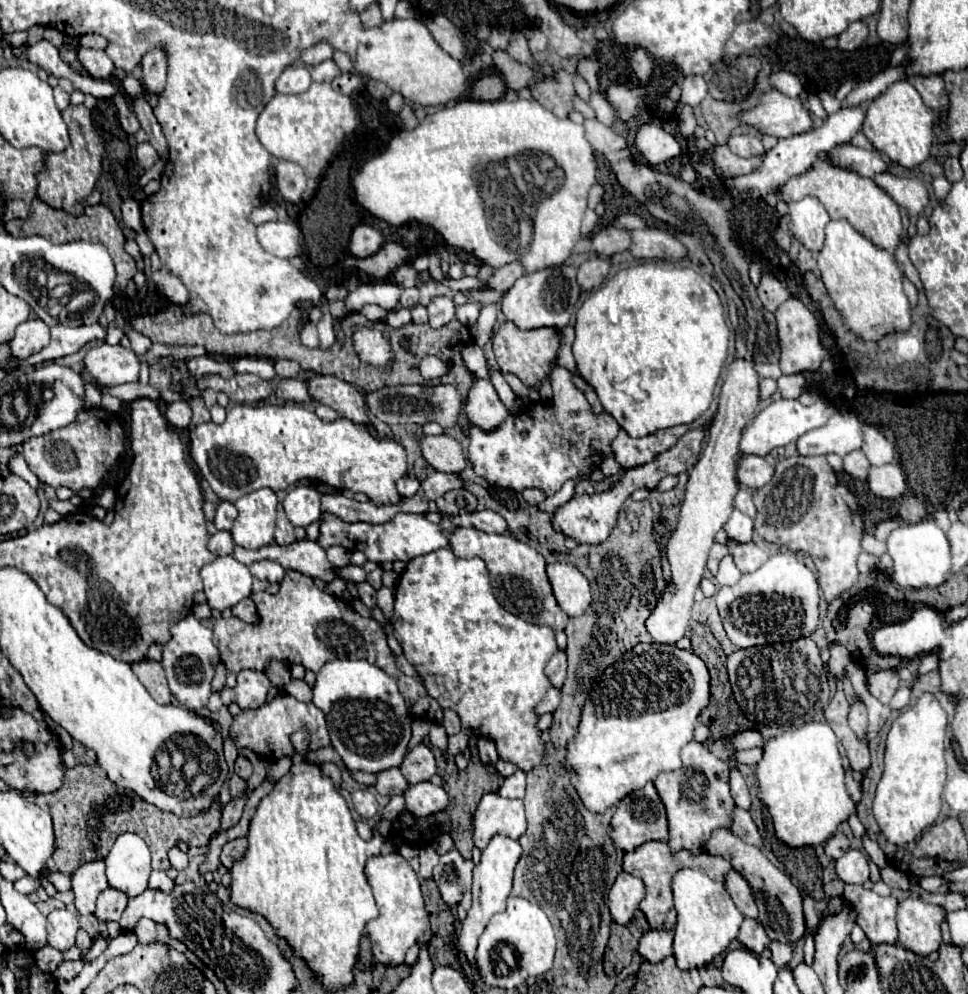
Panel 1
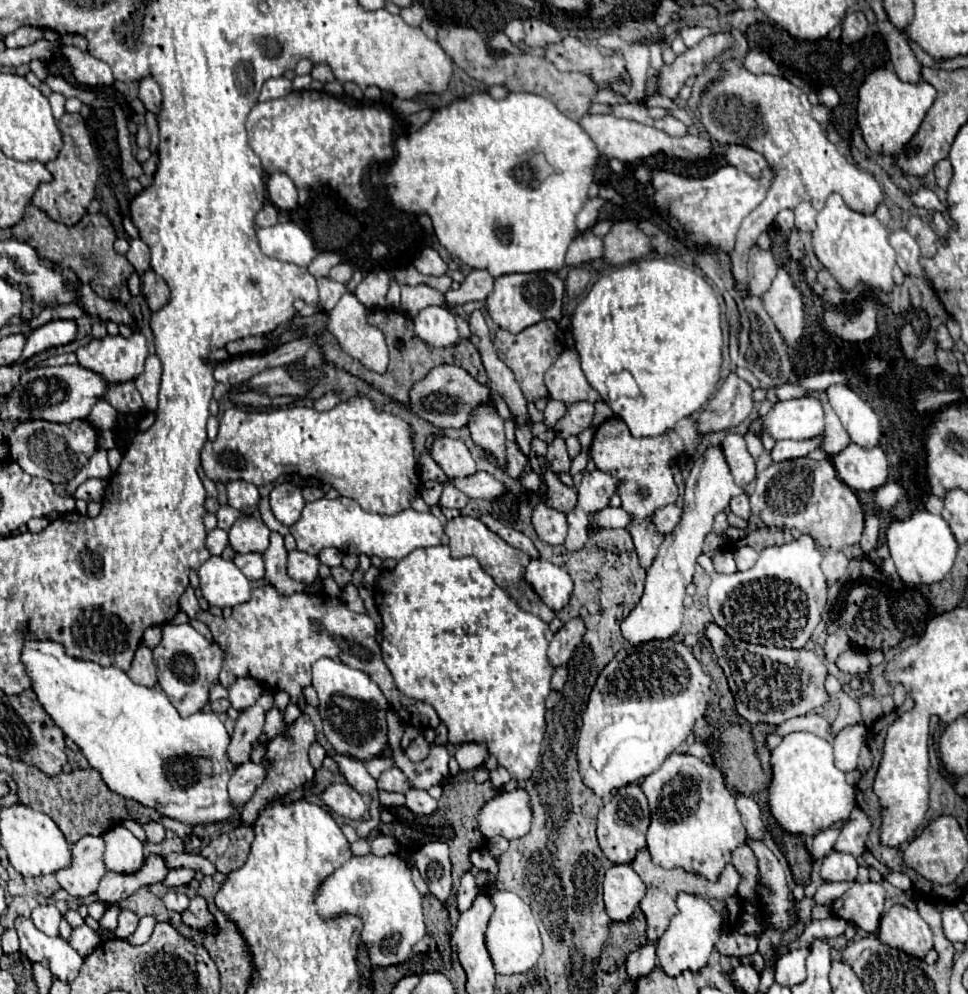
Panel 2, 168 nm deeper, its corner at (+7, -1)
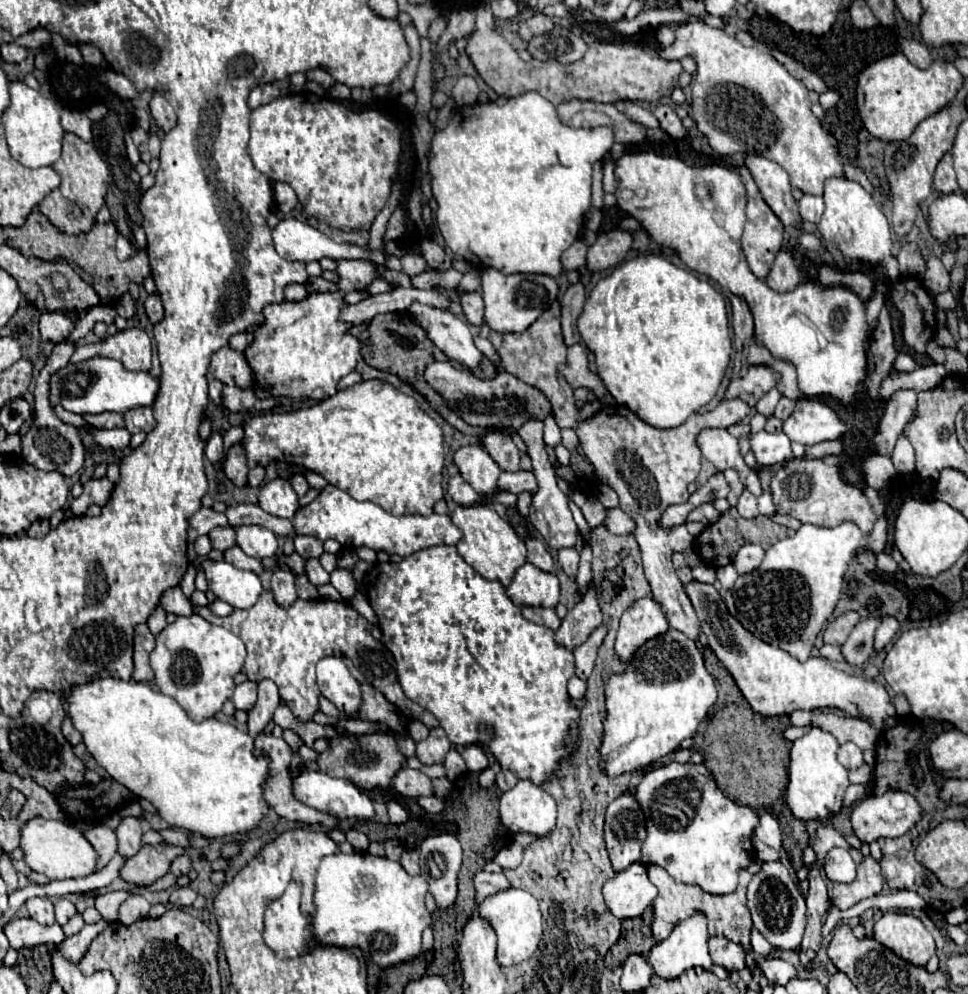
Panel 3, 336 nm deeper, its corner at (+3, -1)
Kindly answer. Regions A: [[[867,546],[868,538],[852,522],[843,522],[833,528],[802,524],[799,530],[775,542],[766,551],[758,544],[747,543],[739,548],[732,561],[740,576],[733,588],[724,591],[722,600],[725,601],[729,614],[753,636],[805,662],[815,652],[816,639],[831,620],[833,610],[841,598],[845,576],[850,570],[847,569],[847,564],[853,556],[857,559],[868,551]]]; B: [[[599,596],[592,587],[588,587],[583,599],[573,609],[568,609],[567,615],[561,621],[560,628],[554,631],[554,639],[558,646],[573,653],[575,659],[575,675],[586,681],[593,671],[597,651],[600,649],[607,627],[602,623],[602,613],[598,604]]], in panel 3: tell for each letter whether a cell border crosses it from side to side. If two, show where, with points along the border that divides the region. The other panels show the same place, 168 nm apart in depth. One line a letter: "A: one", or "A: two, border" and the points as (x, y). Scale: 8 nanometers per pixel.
A: two, border (765, 551), (763, 559), (754, 569), (740, 575)
B: two, border (601, 622), (585, 641), (571, 651)

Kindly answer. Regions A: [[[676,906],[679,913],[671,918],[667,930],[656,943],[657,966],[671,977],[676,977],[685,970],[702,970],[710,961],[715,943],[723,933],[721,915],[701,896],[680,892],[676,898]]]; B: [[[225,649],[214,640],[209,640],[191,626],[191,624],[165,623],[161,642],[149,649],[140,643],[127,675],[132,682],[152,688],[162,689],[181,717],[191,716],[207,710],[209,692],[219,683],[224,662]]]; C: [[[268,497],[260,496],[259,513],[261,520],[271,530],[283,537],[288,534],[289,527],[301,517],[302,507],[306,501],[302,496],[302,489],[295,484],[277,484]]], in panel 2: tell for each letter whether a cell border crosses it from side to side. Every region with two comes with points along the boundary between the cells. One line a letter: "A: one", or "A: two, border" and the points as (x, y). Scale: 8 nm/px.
A: one
B: two, border (152, 649), (151, 654), (156, 668), (157, 685)
C: two, border (268, 497), (271, 512), (281, 523), (287, 526)

